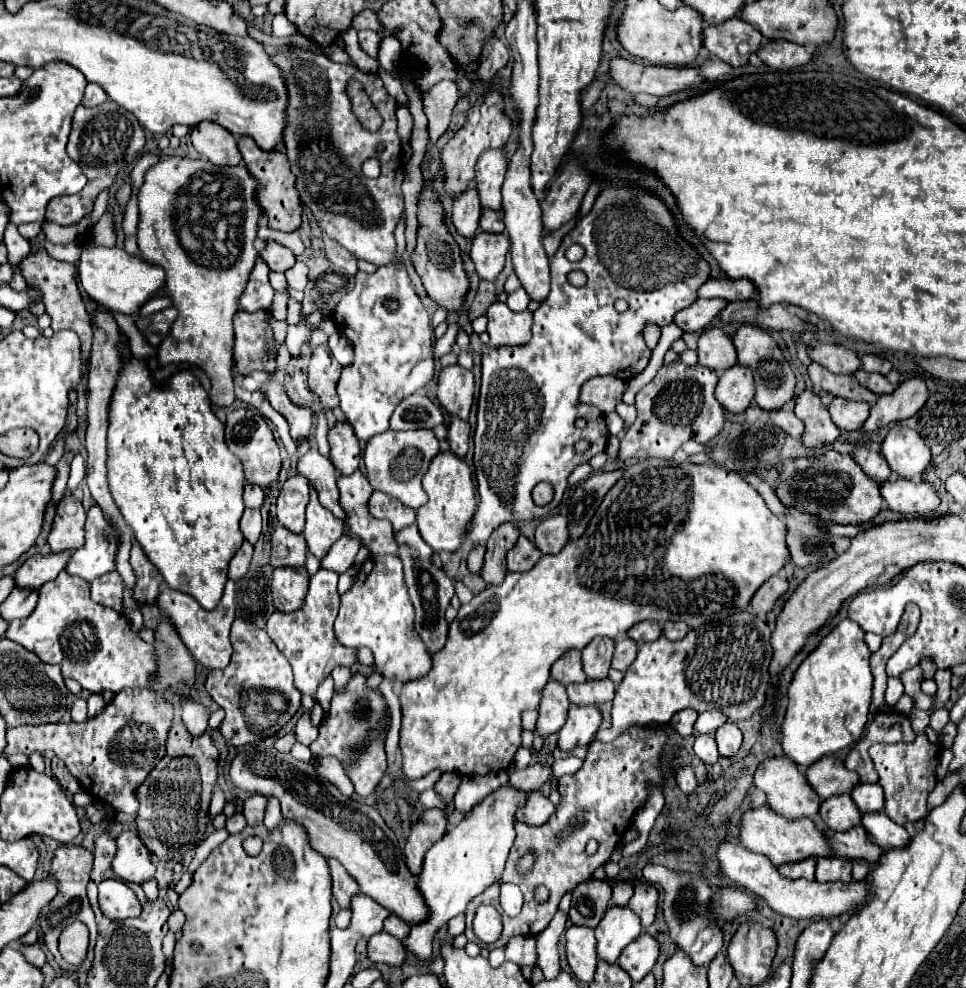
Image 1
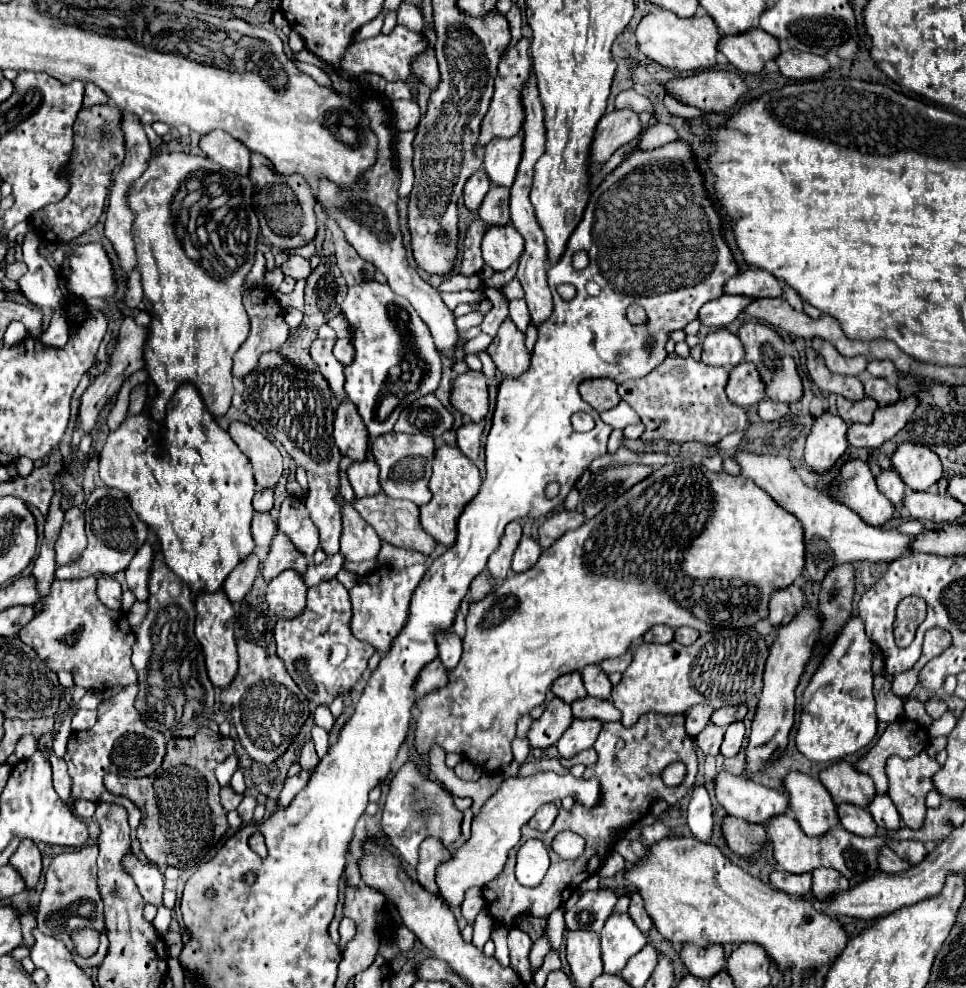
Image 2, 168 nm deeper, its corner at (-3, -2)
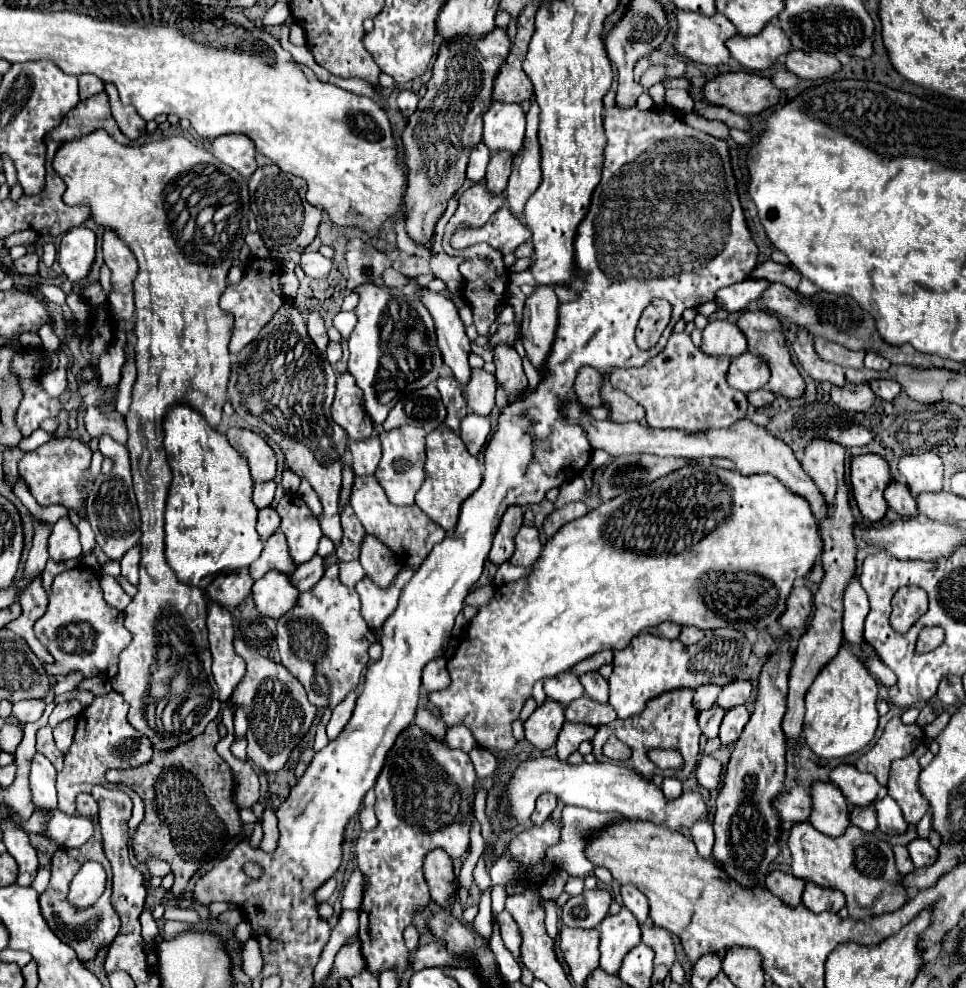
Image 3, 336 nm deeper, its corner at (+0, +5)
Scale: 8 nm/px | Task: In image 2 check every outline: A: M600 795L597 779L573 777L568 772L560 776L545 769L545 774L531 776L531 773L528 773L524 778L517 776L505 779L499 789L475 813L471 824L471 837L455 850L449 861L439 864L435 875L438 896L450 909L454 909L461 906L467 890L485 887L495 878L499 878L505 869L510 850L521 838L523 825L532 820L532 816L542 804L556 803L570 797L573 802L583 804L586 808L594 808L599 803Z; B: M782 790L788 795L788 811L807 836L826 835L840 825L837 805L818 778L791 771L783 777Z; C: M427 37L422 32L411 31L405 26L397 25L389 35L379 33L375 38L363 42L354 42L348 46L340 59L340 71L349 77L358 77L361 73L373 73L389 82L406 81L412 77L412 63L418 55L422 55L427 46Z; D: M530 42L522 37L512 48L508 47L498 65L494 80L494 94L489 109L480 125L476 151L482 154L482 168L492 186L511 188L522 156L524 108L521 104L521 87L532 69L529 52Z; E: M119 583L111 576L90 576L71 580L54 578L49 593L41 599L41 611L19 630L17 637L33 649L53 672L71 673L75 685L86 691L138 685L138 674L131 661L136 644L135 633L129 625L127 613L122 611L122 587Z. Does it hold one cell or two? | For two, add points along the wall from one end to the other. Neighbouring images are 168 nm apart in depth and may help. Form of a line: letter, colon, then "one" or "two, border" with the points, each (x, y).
A: one
B: one
C: one
D: two, border (520, 134), (506, 138), (497, 137), (491, 139), (481, 149), (481, 152)
E: two, border (96, 578), (95, 592), (98, 599), (112, 609), (121, 609)

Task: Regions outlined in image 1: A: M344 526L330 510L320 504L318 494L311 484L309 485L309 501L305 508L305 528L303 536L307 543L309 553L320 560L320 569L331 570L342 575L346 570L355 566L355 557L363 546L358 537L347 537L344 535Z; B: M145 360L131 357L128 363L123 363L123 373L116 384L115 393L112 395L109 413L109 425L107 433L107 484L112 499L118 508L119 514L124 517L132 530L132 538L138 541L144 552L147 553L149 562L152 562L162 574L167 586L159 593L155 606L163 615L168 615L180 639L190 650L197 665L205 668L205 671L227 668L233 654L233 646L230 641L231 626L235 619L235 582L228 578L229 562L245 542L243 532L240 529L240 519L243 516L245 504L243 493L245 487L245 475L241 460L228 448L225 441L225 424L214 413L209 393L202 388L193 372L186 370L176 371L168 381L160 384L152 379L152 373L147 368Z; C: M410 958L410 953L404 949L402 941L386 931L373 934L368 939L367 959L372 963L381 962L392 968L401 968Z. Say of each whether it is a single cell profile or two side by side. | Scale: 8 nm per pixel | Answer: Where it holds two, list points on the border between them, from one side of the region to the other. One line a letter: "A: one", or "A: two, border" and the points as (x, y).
A: two, border (343, 535), (329, 548), (321, 558), (321, 561)
B: two, border (228, 578), (224, 584), (221, 598), (211, 609), (201, 605), (189, 593), (168, 587)
C: one

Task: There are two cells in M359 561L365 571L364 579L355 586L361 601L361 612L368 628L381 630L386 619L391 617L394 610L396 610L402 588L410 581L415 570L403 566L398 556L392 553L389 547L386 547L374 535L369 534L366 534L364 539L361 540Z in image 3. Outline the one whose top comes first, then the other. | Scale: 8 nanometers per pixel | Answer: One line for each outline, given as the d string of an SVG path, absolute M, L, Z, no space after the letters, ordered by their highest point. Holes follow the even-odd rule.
M369 534L361 540L359 561L365 571L365 576L381 589L388 589L388 586L392 586L396 576L403 569L398 556L374 535Z
M403 566L400 574L396 576L388 589L377 587L367 576L356 584L355 589L361 601L361 612L368 628L381 630L386 619L391 617L396 610L402 588L410 581L414 572L415 570L410 567Z

